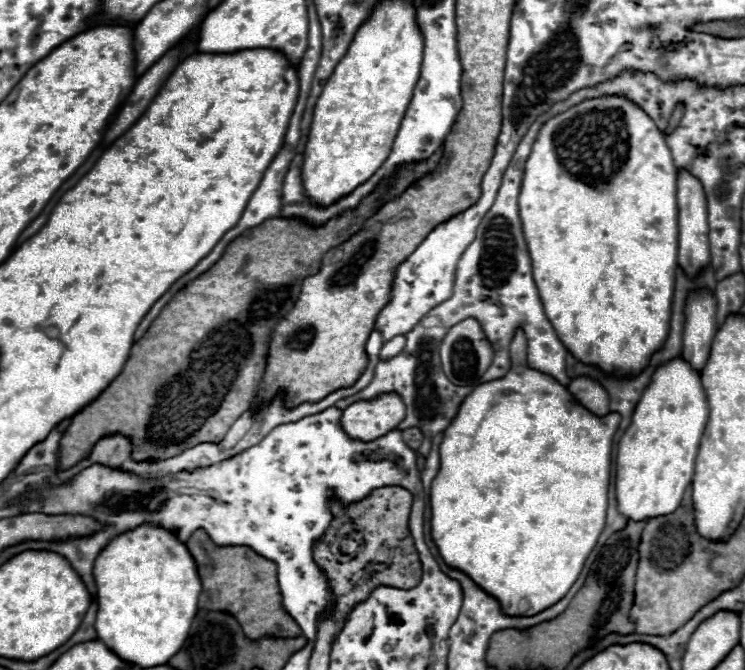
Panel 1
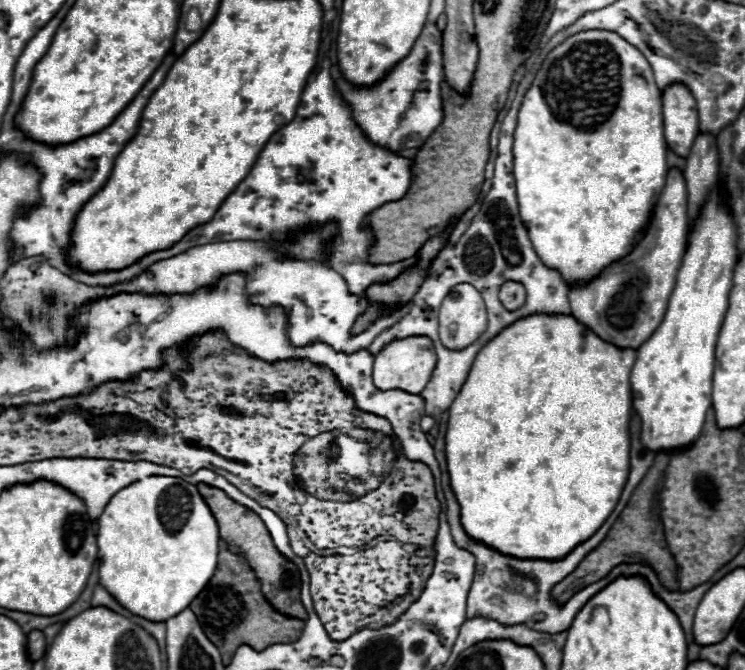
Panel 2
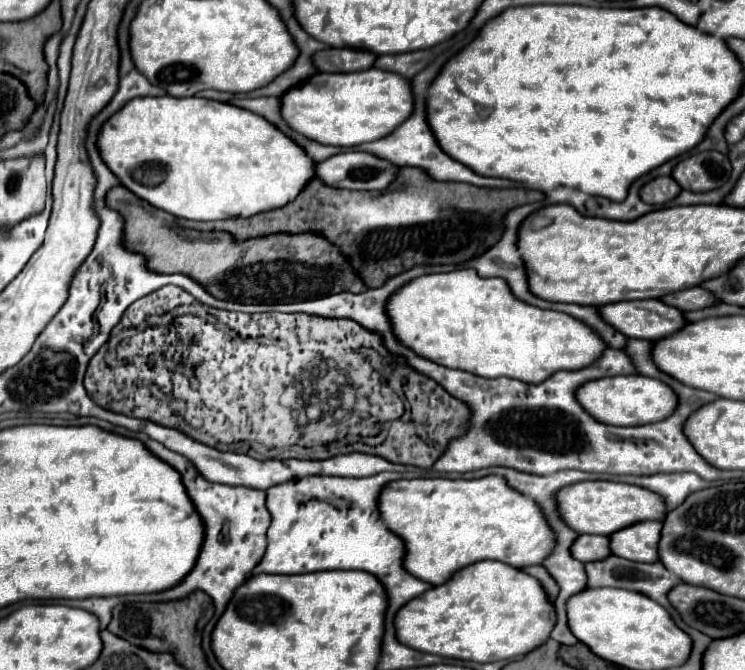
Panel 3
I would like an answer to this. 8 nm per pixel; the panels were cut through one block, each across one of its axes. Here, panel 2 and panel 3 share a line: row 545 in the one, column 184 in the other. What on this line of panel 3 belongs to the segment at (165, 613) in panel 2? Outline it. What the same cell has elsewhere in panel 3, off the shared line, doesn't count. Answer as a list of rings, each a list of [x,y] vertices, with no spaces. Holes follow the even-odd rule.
[[[134,98],[116,112],[98,138],[102,160],[142,200],[188,220],[250,218],[270,208],[282,208],[314,178],[314,160],[292,138],[260,114],[234,104],[206,98]]]

